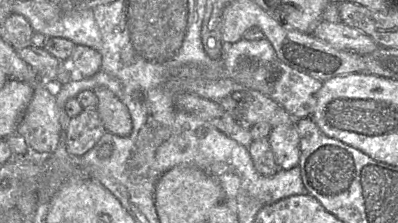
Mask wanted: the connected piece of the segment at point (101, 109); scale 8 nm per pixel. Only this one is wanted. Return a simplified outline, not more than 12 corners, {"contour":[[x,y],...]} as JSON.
{"contour":[[98,87],[96,110],[105,131],[131,133],[126,105],[109,89]]}

